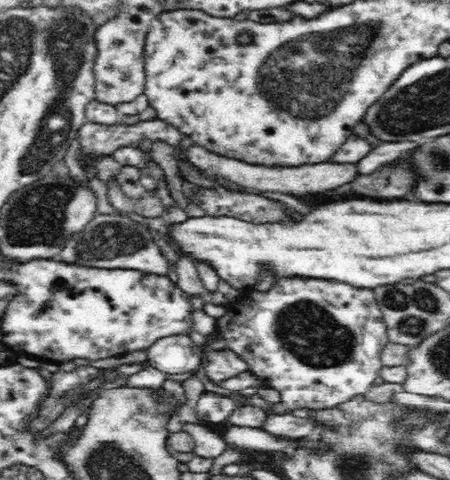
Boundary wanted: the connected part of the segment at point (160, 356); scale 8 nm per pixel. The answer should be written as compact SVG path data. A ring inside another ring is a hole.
M166 336L146 349L148 364L164 374L191 373L200 366L203 354L188 336Z

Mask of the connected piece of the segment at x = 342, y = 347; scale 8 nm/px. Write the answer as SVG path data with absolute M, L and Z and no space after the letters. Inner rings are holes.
M286 280L286 282L276 282L270 290L266 292L244 292L243 297L237 302L230 302L226 305L228 313L217 320L216 332L226 341L226 348L235 352L242 360L247 362L249 371L257 376L261 386L264 388L274 388L280 392L282 402L287 410L328 410L336 408L342 403L352 400L357 395L364 395L378 378L378 371L382 368L381 352L389 343L387 337L387 326L384 323L381 310L376 304L372 290L358 290L354 286L346 286L342 282L318 282L318 280Z

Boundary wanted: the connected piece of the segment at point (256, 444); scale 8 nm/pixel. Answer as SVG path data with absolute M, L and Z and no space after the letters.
M228 426L228 428L222 428L226 430L224 432L224 438L226 442L234 444L234 446L240 446L240 448L248 448L248 450L262 450L262 452L273 452L276 455L281 455L287 452L289 449L294 449L303 444L304 439L299 442L286 442L282 440L276 440L274 436L262 432L258 428L236 428L236 426Z

